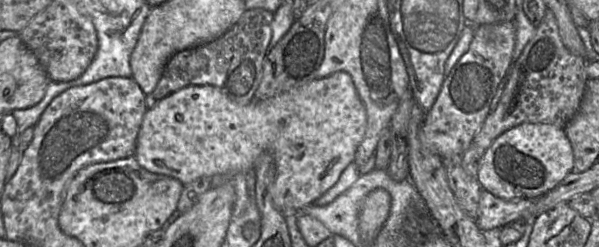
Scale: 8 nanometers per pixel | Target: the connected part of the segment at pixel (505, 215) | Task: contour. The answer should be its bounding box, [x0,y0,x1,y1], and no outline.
[476,189,538,231]

